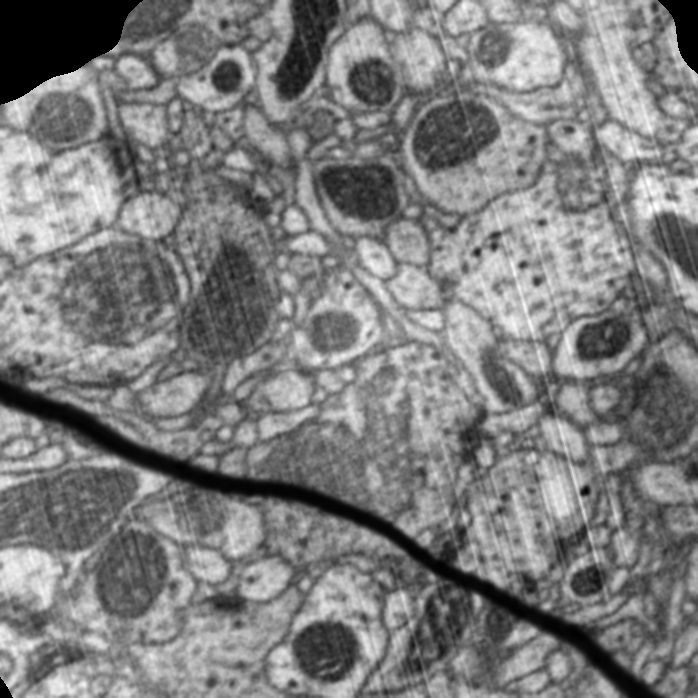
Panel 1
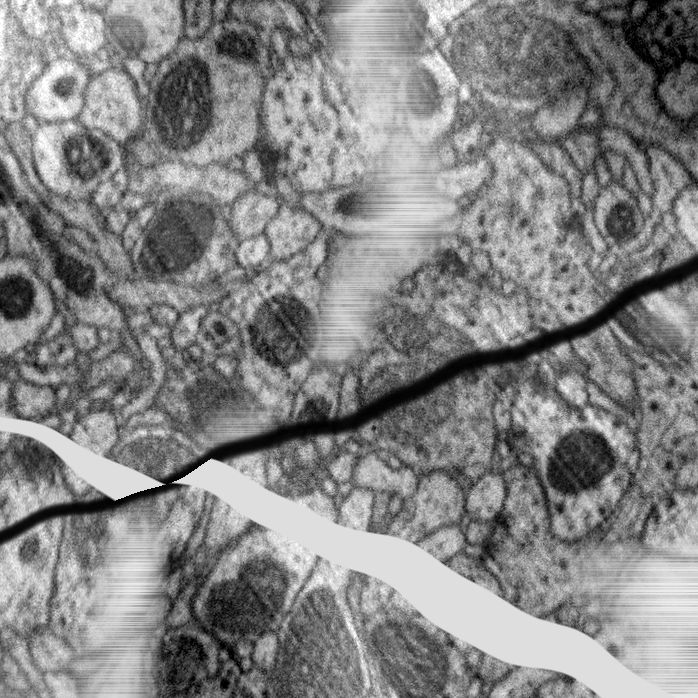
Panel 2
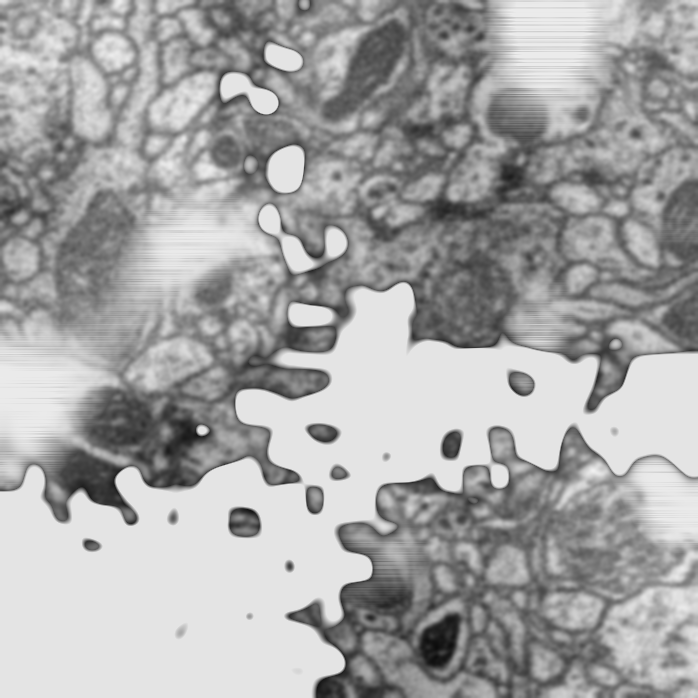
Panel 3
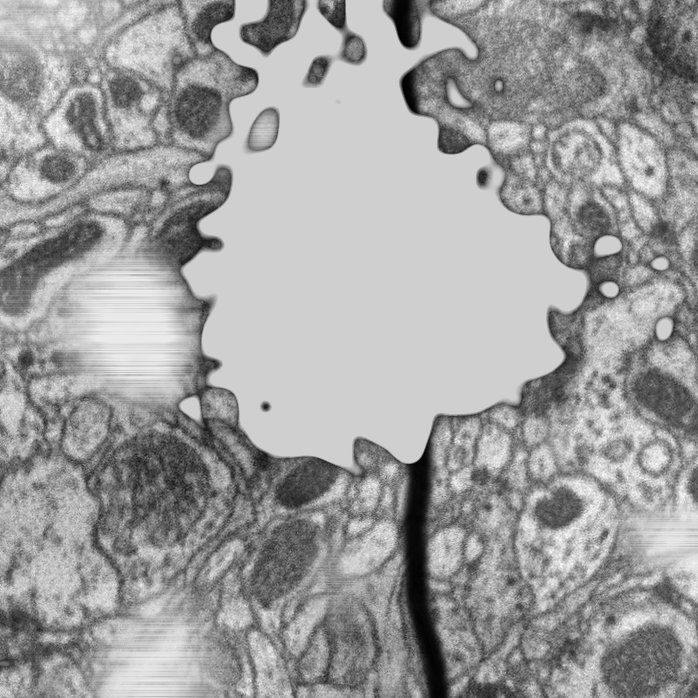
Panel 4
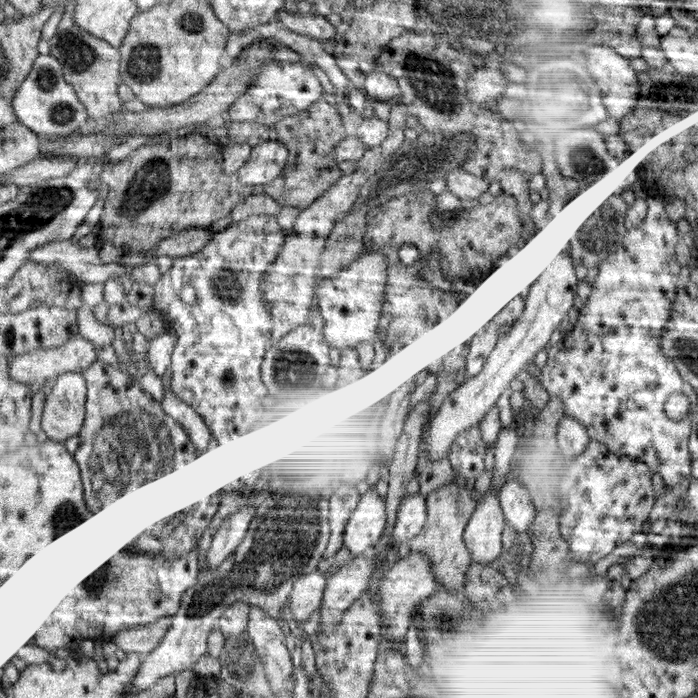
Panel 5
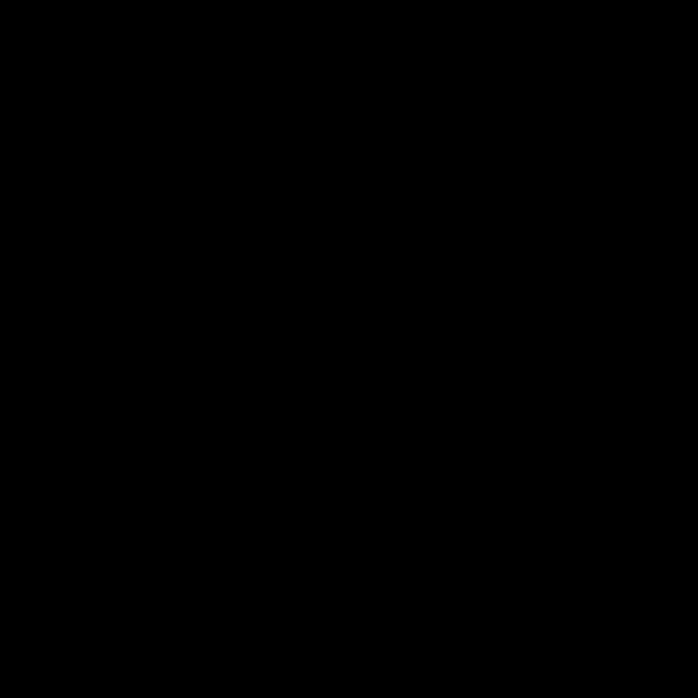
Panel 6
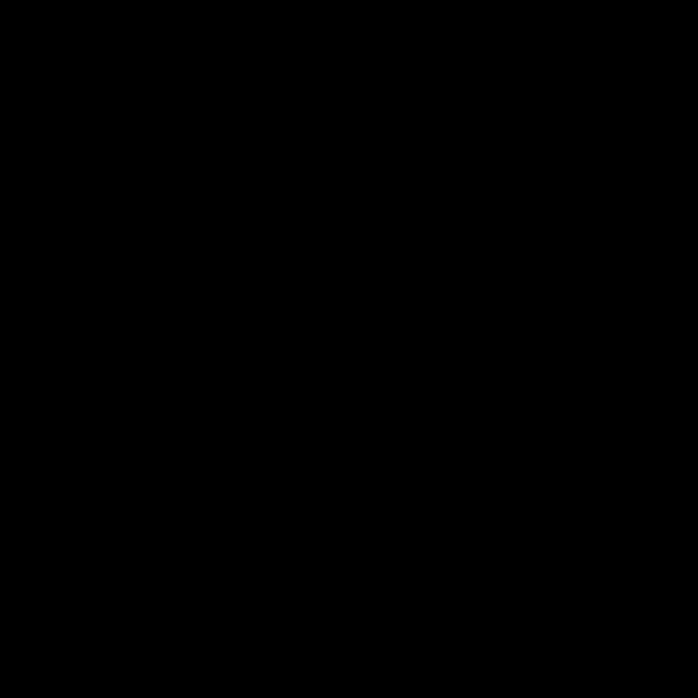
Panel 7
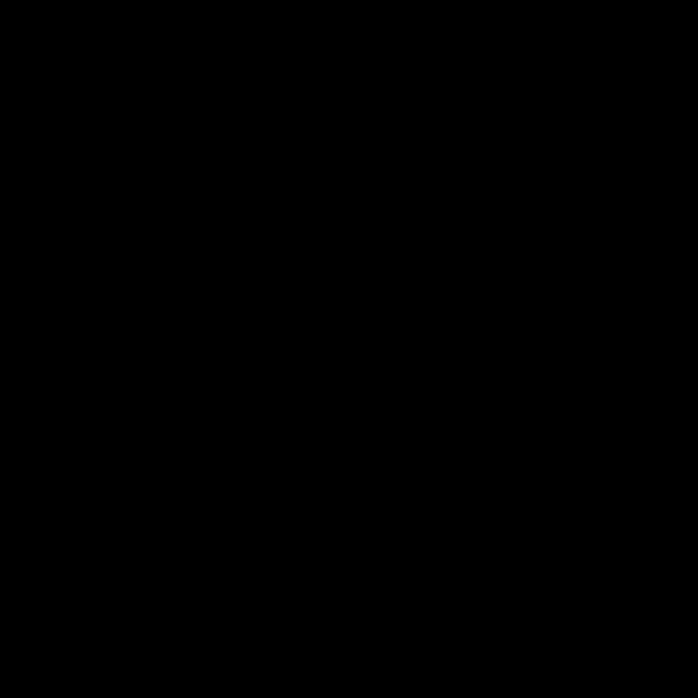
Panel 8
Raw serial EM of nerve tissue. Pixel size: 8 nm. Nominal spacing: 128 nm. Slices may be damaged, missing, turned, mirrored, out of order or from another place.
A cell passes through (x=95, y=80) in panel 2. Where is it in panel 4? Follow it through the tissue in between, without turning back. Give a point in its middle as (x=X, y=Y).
(x=129, y=102)

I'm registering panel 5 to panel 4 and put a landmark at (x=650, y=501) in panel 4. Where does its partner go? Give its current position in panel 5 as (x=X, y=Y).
(x=673, y=451)

